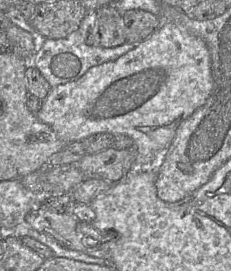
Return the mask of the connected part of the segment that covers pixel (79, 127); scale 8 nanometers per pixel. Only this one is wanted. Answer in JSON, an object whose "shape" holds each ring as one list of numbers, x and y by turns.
{"shape":[[162,22,159,28,155,30,147,39,137,44,135,48,120,56,118,59,93,66,77,80,51,88,48,95,42,100,41,107,36,113,36,116,39,120,49,125,56,136,65,143,81,141,92,134,104,132,129,136,134,142,135,149,133,171,139,171,141,169,150,169,149,166,153,164,155,157,160,157,160,155,165,152,174,139,179,125,192,115,195,110,205,104,212,93,213,86,214,80,211,68,211,56,206,43,201,38,192,35,173,23]]}

